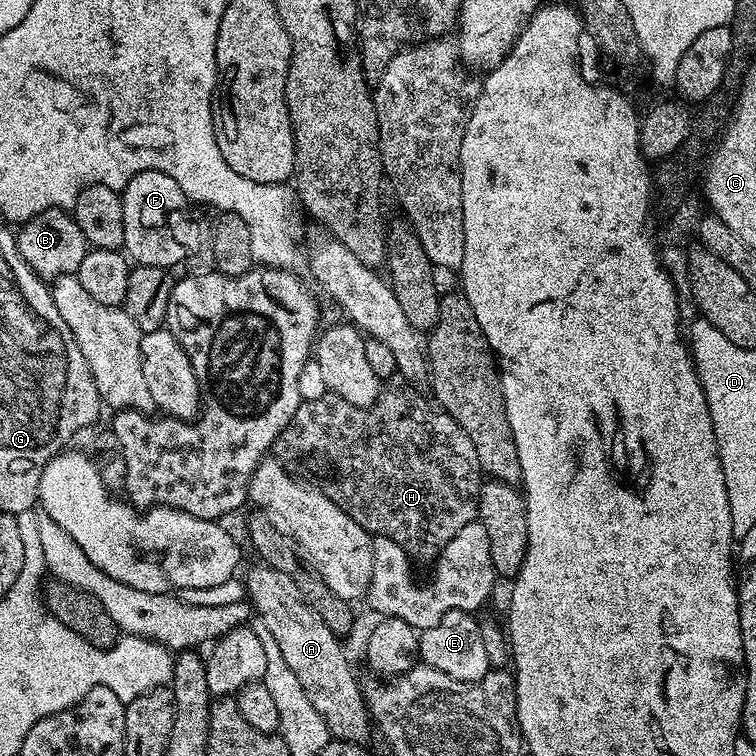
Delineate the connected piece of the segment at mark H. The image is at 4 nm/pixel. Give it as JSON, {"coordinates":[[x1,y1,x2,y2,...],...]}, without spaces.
{"coordinates":[[393,378,381,387,378,398,368,408,359,408,331,394,305,399,284,428,282,444,296,452,321,452,338,467,348,467,345,478,360,484,346,501,348,516,373,537,385,536,396,542,413,561,432,562,462,526,477,519,482,469,478,450,474,450,474,442,470,442,466,430,420,391,417,385,403,378]]}

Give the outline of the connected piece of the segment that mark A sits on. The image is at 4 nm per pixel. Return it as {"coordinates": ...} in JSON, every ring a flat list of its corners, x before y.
{"coordinates":[[263,562,257,565,242,581,258,624,270,630,271,637,278,642,286,665,294,672,294,678,298,678,310,706,314,706,326,722,329,733,338,740,367,745,372,730,374,734,374,721,368,711,361,681,356,681,352,664,340,645,343,644,341,637,333,634,330,626,310,610,308,603,298,594,298,586,294,586,290,574,274,570]]}

